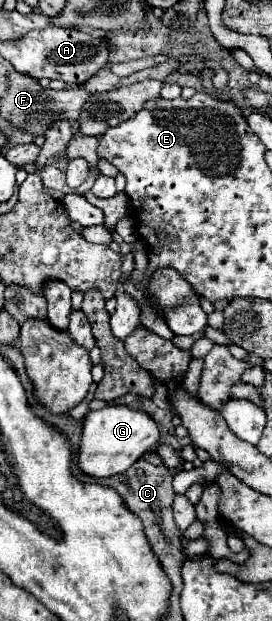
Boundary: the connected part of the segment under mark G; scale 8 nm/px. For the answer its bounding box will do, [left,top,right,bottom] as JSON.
[78,404,160,478]

